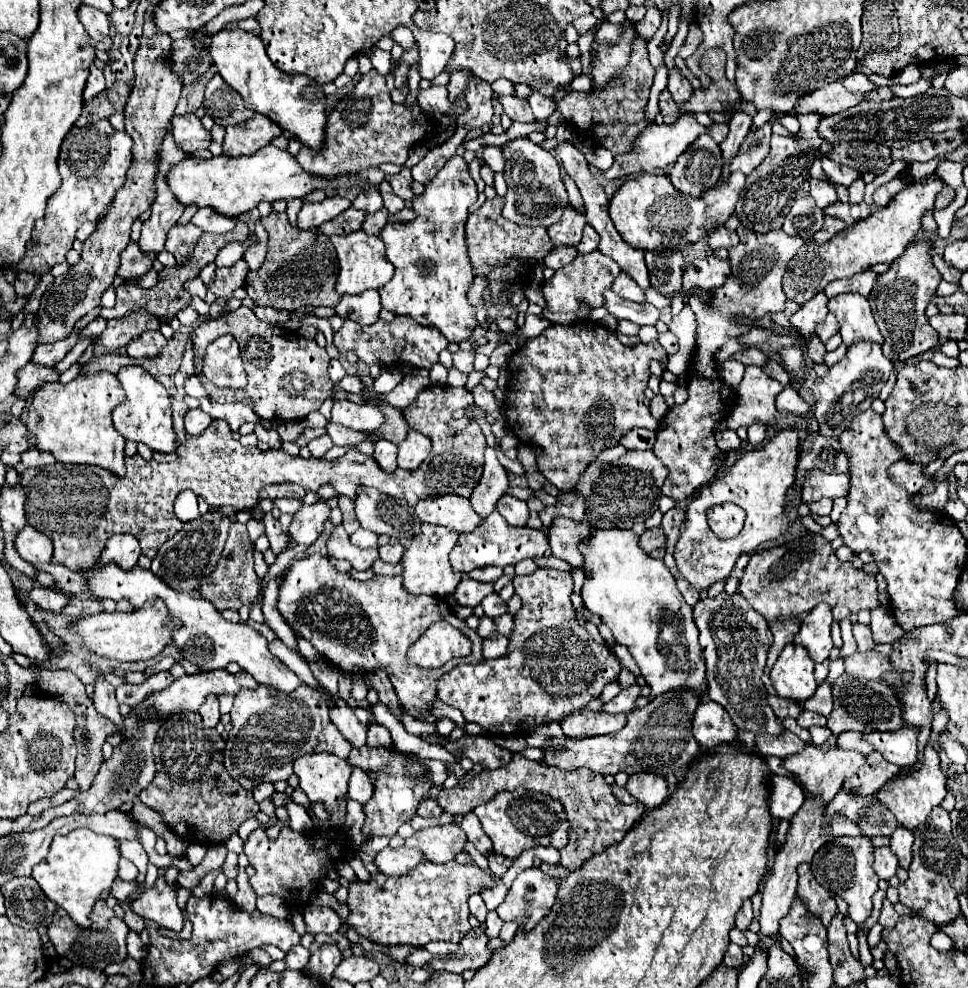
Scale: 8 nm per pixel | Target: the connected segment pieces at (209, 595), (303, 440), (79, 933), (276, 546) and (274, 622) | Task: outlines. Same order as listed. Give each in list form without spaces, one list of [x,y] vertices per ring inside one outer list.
[[[232,523],[228,539],[226,539],[226,547],[222,551],[222,557],[216,563],[216,567],[212,569],[212,573],[200,581],[198,595],[202,599],[210,601],[218,611],[224,611],[224,609],[238,611],[242,605],[252,603],[258,595],[258,575],[254,571],[252,551],[254,549],[252,549],[252,541],[248,539],[246,527],[242,523]]]
[[[304,427],[304,431],[302,431],[302,435],[296,439],[296,445],[298,447],[304,447],[304,445],[308,445],[312,439],[316,439],[316,437],[320,437],[320,435],[324,435],[326,433],[326,428],[322,427],[322,429],[312,429],[312,427]]]
[[[98,899],[92,913],[90,913],[90,927],[80,927],[76,925],[64,909],[56,909],[52,923],[48,925],[48,937],[50,943],[54,945],[56,953],[60,957],[66,957],[72,961],[72,965],[82,965],[90,969],[104,971],[110,963],[120,963],[128,957],[126,953],[126,935],[128,935],[128,925],[114,915],[114,911],[106,905],[106,901]]]
[[[266,513],[266,517],[264,517],[264,527],[266,527],[266,537],[270,539],[270,547],[272,547],[272,551],[278,555],[278,553],[282,553],[284,551],[284,547],[286,547],[286,533],[282,531],[282,527],[280,527],[280,521],[272,515],[272,513]]]
[[[272,577],[266,591],[264,591],[264,605],[262,605],[262,611],[264,611],[264,619],[266,623],[270,625],[270,629],[290,647],[290,649],[296,649],[296,635],[294,631],[290,629],[290,625],[284,621],[284,617],[278,613],[276,609],[276,599],[278,599],[278,577]]]

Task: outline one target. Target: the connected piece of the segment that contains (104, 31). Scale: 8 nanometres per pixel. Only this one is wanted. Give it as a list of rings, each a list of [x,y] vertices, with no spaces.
[[[80,5],[78,7],[78,19],[84,25],[86,33],[90,35],[92,43],[98,43],[108,35],[110,17],[106,13],[102,13],[102,11],[94,9],[94,7],[88,7],[88,5]]]

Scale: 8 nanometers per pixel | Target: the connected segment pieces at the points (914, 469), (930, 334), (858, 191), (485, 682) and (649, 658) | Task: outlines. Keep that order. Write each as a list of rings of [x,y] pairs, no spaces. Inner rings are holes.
[[[900,459],[892,465],[890,473],[894,483],[900,483],[900,487],[904,487],[910,495],[918,493],[920,487],[932,483],[932,477],[924,477],[922,475],[922,465],[920,463],[914,463],[914,461],[908,461],[908,459]]]
[[[926,239],[910,243],[906,247],[904,255],[898,257],[896,261],[892,261],[886,273],[878,275],[876,287],[874,287],[872,295],[868,295],[868,301],[884,299],[882,303],[870,303],[870,307],[872,307],[874,317],[884,319],[884,355],[894,363],[916,357],[916,355],[932,349],[938,343],[938,335],[934,329],[930,329],[928,319],[924,315],[924,311],[930,305],[930,299],[942,279],[930,257],[932,249],[934,249],[932,241],[926,241]]]
[[[858,179],[858,181],[854,181],[852,183],[852,187],[848,189],[850,191],[850,203],[852,205],[856,205],[856,203],[862,203],[862,199],[864,199],[864,181],[862,179]]]
[[[536,569],[536,573],[530,573],[530,575],[524,575],[524,577],[514,577],[512,579],[514,587],[516,587],[516,593],[520,595],[522,599],[522,609],[516,613],[516,619],[514,619],[514,631],[510,635],[510,645],[508,645],[508,653],[500,659],[486,659],[484,663],[478,663],[478,665],[466,665],[466,663],[460,663],[456,665],[452,671],[444,673],[440,679],[438,679],[438,699],[450,707],[456,707],[462,711],[464,719],[466,721],[472,721],[472,723],[478,723],[482,725],[488,733],[492,735],[516,735],[516,733],[522,733],[522,731],[530,731],[538,725],[544,725],[544,723],[552,723],[552,721],[562,721],[566,715],[570,715],[572,711],[576,709],[582,709],[586,707],[588,701],[596,699],[600,695],[600,691],[604,689],[606,683],[612,683],[618,679],[622,667],[616,659],[616,655],[610,651],[608,645],[604,643],[596,643],[590,633],[586,631],[586,627],[580,627],[578,621],[576,621],[576,615],[574,615],[574,607],[572,607],[572,601],[570,601],[570,595],[572,595],[572,577],[568,571],[556,571],[556,569]]]
[[[592,529],[592,537],[580,545],[580,551],[584,555],[584,569],[592,573],[590,579],[586,579],[582,587],[582,599],[590,613],[598,613],[602,617],[602,623],[608,625],[612,631],[616,643],[628,647],[632,657],[642,669],[642,677],[646,679],[646,685],[650,687],[650,701],[662,693],[674,691],[674,689],[692,689],[700,691],[700,701],[706,699],[706,665],[704,657],[698,645],[698,627],[692,619],[692,607],[686,605],[684,597],[676,589],[676,581],[672,573],[664,567],[662,559],[652,559],[638,547],[638,537],[630,529],[614,529],[614,531],[602,531]],[[670,623],[670,645],[664,645],[660,639],[662,627]]]

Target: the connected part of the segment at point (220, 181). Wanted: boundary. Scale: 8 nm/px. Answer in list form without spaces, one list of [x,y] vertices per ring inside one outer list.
[[[274,145],[262,147],[250,157],[212,157],[212,159],[202,159],[196,155],[190,155],[188,159],[182,159],[174,167],[168,169],[166,183],[172,189],[174,197],[178,203],[184,207],[196,205],[196,207],[212,207],[220,215],[228,217],[238,217],[242,213],[252,211],[260,201],[278,201],[278,199],[290,199],[290,197],[304,197],[314,189],[330,189],[330,187],[350,187],[354,183],[370,183],[378,185],[384,181],[384,171],[378,167],[364,169],[360,173],[352,175],[340,175],[334,179],[322,179],[322,177],[312,177],[306,171],[300,169],[296,159],[286,151],[278,149]]]

